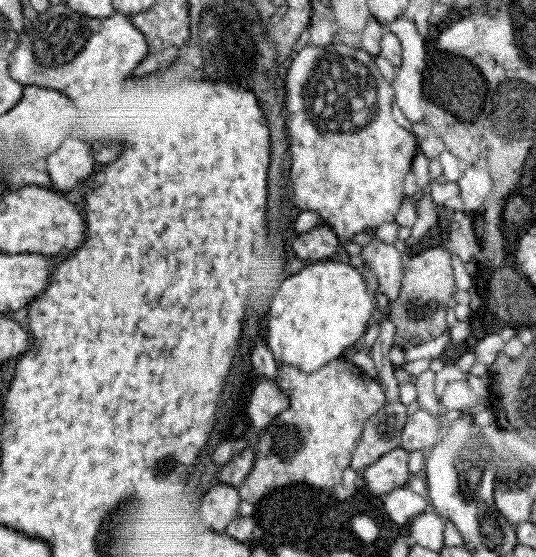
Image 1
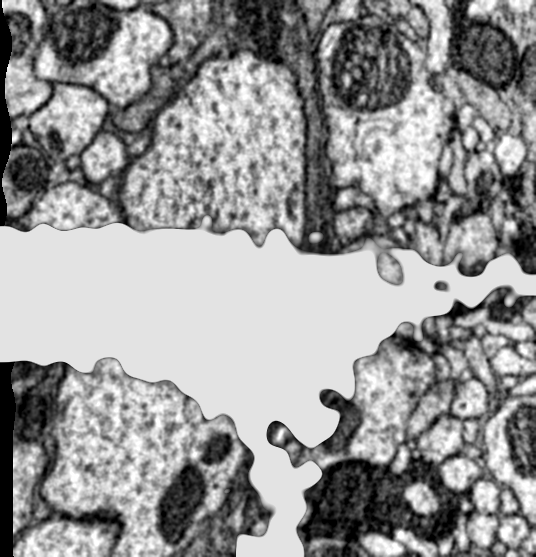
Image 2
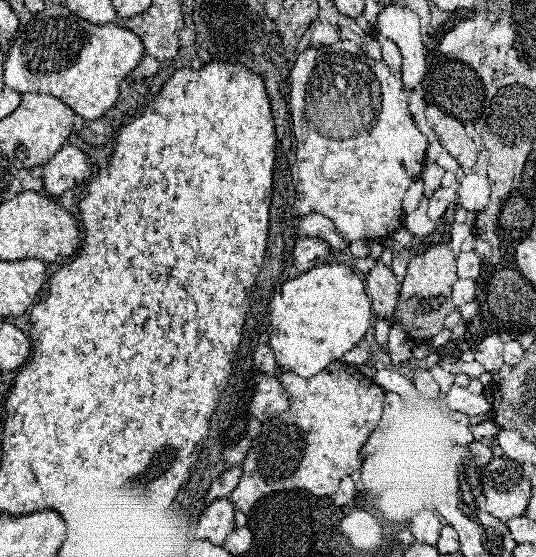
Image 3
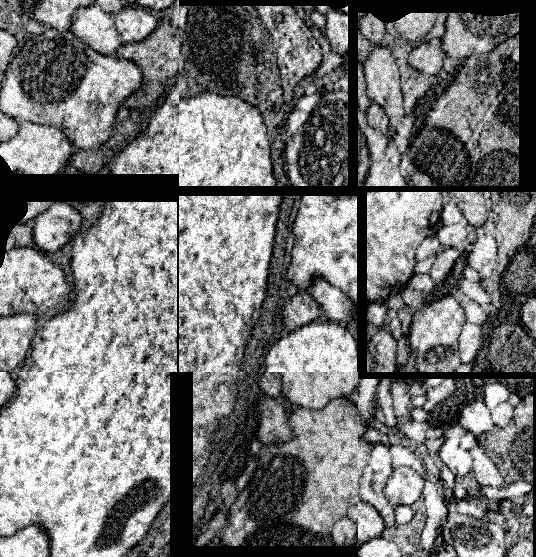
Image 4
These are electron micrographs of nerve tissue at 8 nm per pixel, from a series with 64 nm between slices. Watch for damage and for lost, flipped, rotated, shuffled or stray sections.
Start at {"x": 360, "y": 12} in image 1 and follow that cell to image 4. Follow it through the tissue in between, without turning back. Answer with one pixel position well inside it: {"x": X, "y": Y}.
{"x": 341, "y": 28}

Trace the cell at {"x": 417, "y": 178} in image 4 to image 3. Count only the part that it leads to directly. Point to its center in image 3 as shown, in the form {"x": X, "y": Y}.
{"x": 452, "y": 137}

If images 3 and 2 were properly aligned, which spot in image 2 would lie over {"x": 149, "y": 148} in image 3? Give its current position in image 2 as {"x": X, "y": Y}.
{"x": 183, "y": 134}

